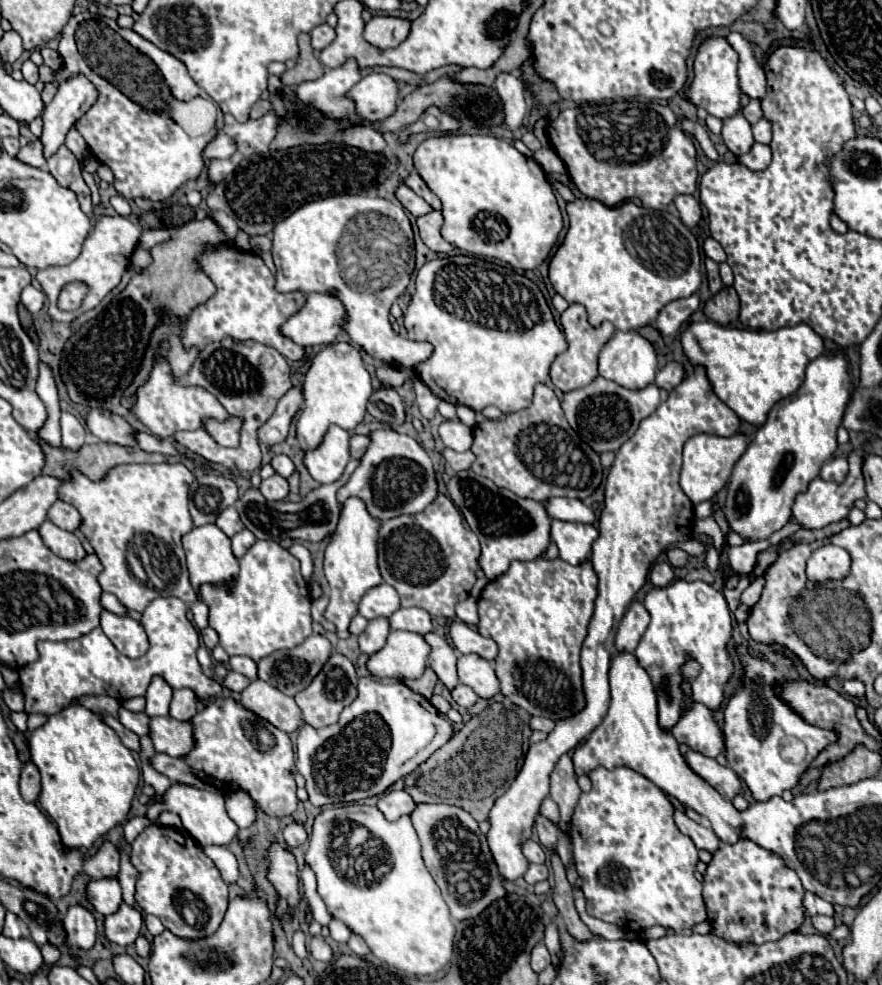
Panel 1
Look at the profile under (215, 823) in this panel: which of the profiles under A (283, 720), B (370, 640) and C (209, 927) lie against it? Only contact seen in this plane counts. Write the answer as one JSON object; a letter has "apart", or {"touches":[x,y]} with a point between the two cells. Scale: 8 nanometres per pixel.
{"A":"apart","B":"apart","C":{"touches":[192,838]}}

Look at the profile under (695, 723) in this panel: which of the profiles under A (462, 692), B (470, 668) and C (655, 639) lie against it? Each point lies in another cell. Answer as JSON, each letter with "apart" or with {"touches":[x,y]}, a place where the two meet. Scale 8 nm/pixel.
{"A":"apart","B":"apart","C":{"touches":[688,708]}}

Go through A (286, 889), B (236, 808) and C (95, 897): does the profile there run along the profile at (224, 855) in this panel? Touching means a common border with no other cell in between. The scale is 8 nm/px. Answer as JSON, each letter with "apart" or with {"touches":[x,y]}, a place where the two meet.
{"A":"apart","B":"apart","C":"apart"}

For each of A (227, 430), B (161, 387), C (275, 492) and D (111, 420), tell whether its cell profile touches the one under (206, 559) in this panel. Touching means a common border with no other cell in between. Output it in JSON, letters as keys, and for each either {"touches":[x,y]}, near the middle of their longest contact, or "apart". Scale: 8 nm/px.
{"A":"apart","B":"apart","C":"apart","D":"apart"}

